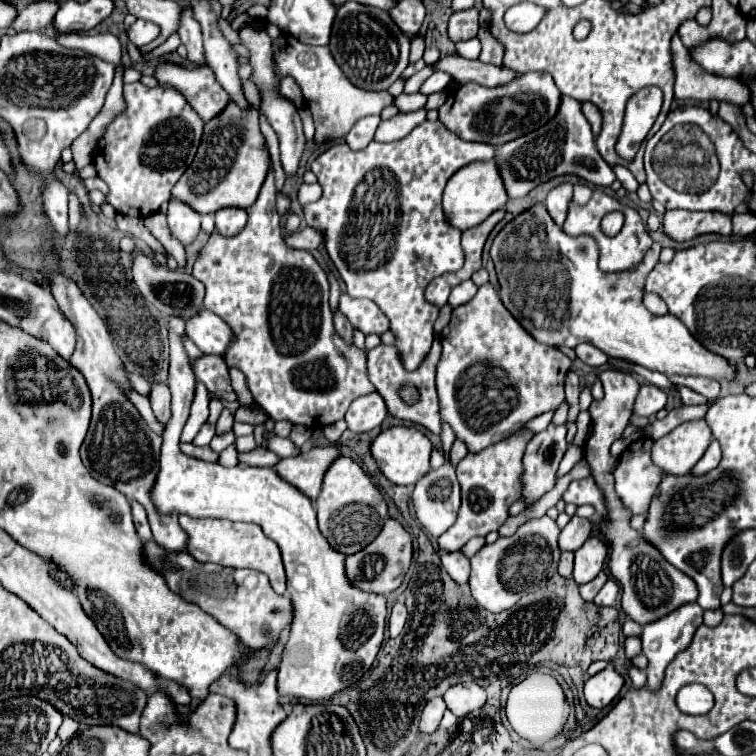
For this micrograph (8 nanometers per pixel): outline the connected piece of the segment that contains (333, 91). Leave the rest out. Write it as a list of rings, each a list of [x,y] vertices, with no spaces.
[[[282,35],[280,39],[274,41],[274,59],[276,59],[276,73],[280,77],[292,75],[302,89],[302,95],[314,117],[316,145],[324,141],[344,139],[358,119],[366,115],[380,115],[384,107],[394,103],[394,97],[388,91],[366,91],[354,87],[332,59],[328,47],[304,45],[298,39],[292,39],[292,35]]]

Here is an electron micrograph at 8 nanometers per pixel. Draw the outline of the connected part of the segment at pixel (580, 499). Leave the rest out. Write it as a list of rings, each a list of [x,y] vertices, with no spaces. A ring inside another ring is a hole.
[[[592,477],[588,479],[580,479],[580,481],[572,481],[568,485],[568,489],[562,495],[564,503],[574,503],[574,505],[584,505],[590,503],[596,507],[596,521],[600,523],[600,519],[604,519],[604,515],[608,515],[608,505],[604,505],[604,493],[596,487],[596,481]]]

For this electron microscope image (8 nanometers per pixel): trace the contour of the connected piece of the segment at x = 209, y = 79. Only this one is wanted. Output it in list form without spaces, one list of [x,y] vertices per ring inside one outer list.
[[[158,61],[154,77],[160,85],[176,87],[202,121],[210,121],[212,115],[218,115],[230,99],[208,67],[184,67],[174,61]]]

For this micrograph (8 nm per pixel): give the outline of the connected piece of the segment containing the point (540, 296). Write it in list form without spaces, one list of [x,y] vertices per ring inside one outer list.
[[[536,203],[528,211],[522,211],[516,215],[502,231],[496,235],[490,257],[496,265],[498,281],[500,281],[500,299],[504,307],[518,319],[518,323],[540,343],[552,345],[552,347],[570,347],[574,349],[578,343],[590,343],[604,351],[608,357],[624,359],[642,367],[648,367],[652,371],[664,373],[664,375],[702,375],[708,379],[726,379],[730,381],[734,377],[732,365],[704,349],[692,335],[688,335],[688,329],[680,319],[674,315],[652,315],[644,303],[642,303],[642,287],[646,275],[652,271],[652,267],[658,261],[662,245],[652,243],[644,259],[632,269],[632,271],[620,271],[620,273],[604,273],[598,269],[598,249],[592,237],[568,237],[548,215],[546,207],[542,203]]]

